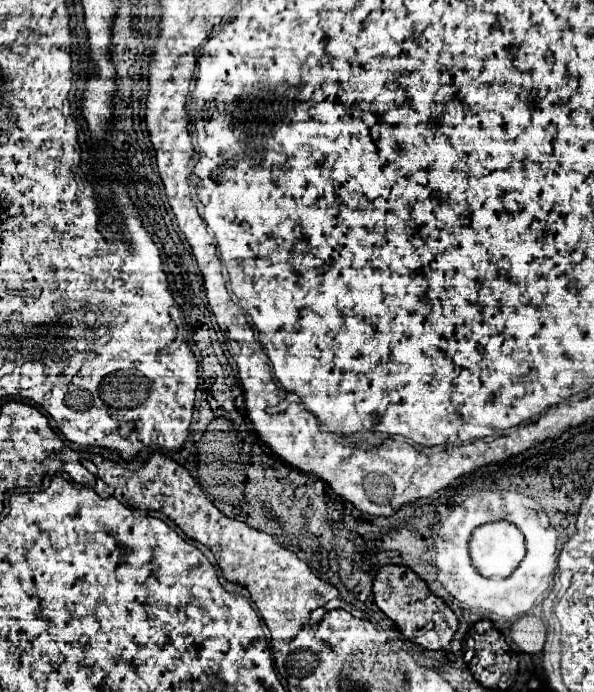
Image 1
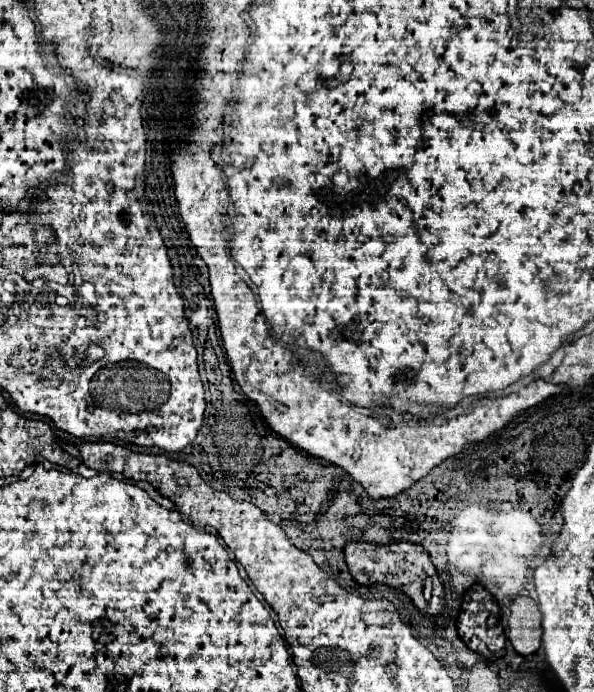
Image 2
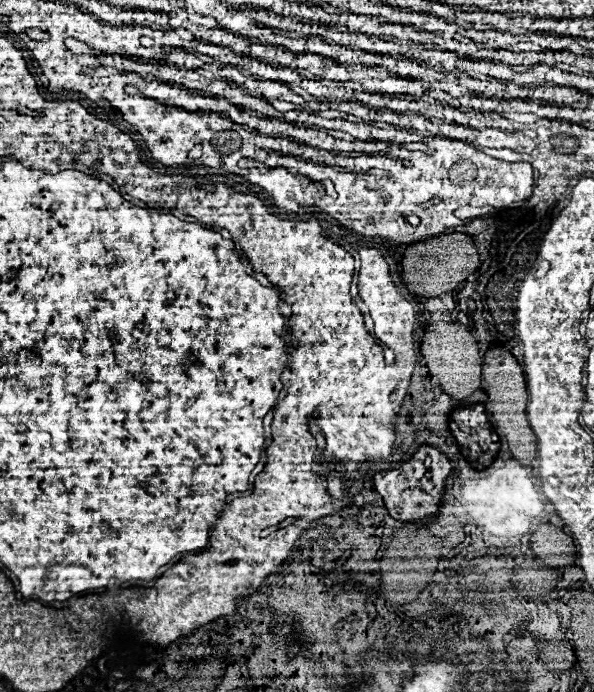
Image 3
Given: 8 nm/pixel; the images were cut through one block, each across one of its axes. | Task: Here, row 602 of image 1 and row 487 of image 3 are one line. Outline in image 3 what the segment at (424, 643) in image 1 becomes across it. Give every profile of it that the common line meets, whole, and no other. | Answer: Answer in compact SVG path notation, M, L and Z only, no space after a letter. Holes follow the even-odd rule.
M420 446L410 462L402 464L402 468L398 470L378 472L374 476L374 482L392 518L402 522L418 522L418 520L426 522L436 518L440 512L444 490L446 490L446 478L450 476L450 470L452 466L440 450L432 446Z

